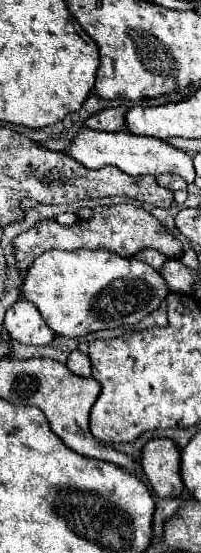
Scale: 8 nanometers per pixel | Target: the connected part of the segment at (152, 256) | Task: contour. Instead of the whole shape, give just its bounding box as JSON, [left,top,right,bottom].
[134,249,166,270]

